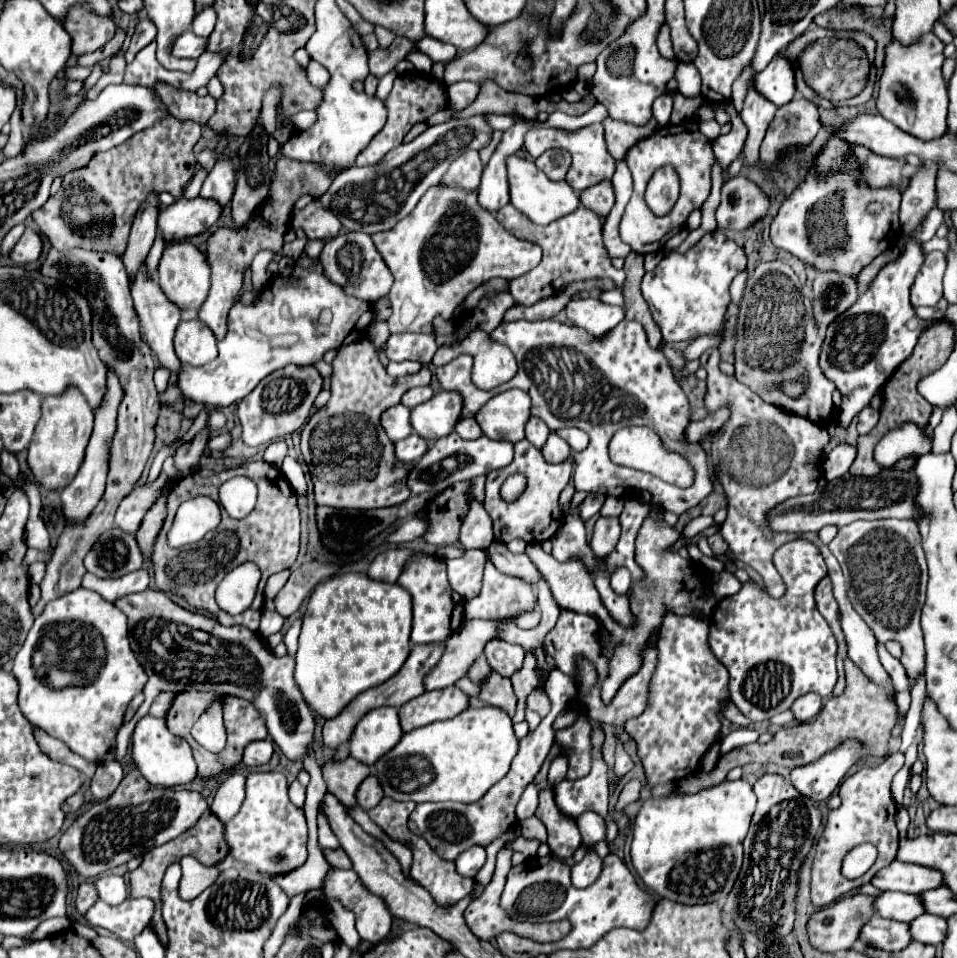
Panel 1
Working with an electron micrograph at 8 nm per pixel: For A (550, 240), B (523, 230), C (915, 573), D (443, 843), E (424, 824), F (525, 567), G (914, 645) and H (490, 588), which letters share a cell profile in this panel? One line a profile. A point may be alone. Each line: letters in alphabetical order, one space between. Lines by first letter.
A B
C G
D E
F
H

